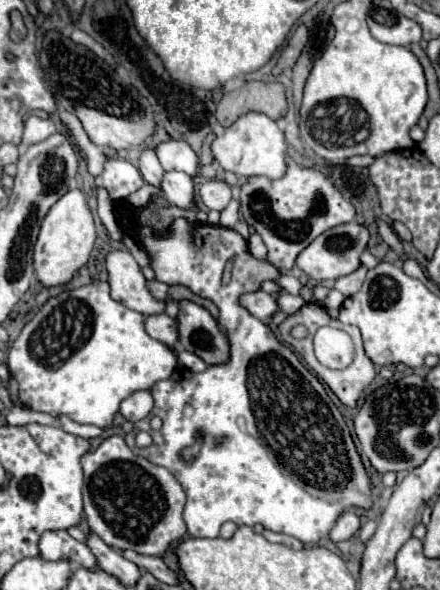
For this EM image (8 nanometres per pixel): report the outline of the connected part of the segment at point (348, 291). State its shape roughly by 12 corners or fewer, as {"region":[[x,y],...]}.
{"region":[[367,268],[337,278],[333,288],[353,296],[363,284]]}

